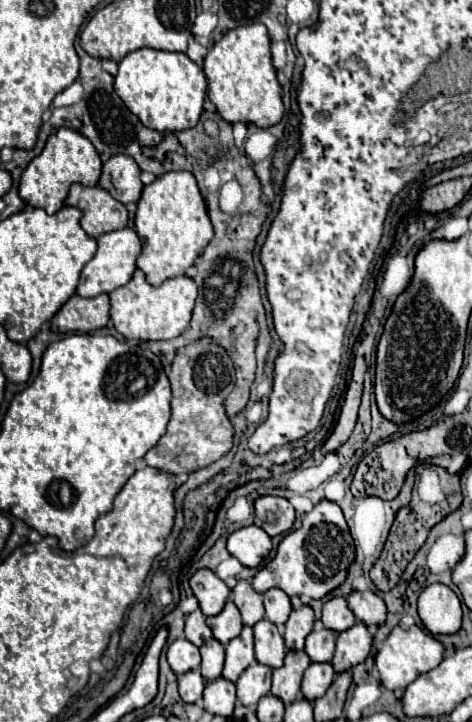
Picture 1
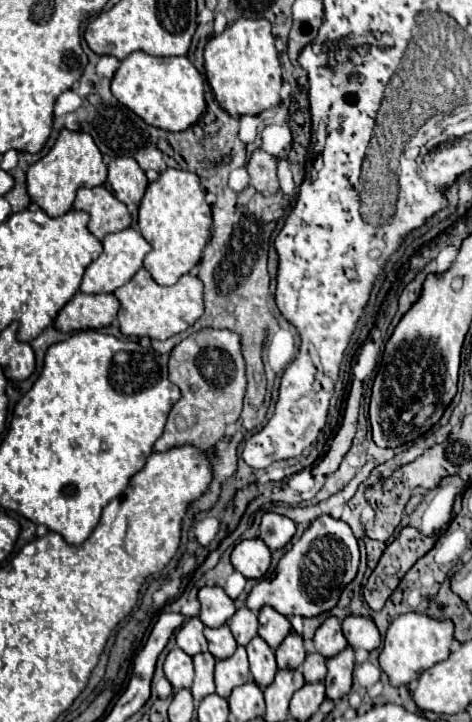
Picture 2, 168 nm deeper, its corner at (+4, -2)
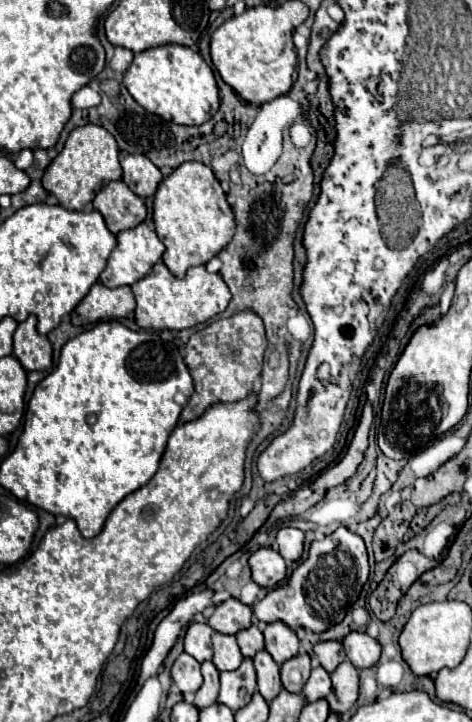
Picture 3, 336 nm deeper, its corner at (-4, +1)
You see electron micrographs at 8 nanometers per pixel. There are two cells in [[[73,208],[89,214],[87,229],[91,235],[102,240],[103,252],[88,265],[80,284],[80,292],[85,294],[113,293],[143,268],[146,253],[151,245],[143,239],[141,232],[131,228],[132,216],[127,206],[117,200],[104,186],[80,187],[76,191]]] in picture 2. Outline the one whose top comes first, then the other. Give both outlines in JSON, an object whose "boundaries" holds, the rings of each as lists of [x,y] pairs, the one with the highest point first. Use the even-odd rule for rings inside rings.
{"boundaries":[[[[104,186],[80,187],[76,191],[73,208],[89,214],[87,229],[100,240],[109,233],[117,233],[131,226],[132,216],[127,206]]],[[[128,227],[117,233],[109,233],[102,240],[103,252],[88,265],[80,284],[80,292],[85,294],[113,293],[143,268],[146,253],[151,252],[151,245],[143,239],[141,232]]]]}

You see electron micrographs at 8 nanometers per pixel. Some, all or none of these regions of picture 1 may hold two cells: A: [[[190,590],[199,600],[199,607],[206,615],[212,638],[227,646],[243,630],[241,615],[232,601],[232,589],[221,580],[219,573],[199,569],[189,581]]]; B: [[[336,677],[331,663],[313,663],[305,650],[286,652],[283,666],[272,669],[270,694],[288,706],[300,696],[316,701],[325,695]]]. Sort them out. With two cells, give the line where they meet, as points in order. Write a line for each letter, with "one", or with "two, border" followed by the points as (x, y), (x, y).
A: two, border (231, 599), (217, 614), (206, 617)
B: two, border (312, 662), (303, 673), (300, 682), (300, 695)

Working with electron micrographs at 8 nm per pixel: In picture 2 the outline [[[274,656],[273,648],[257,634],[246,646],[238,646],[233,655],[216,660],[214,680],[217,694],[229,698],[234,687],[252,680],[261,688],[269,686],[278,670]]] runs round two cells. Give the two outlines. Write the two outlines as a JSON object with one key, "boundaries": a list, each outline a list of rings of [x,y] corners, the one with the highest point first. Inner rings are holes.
{"boundaries":[[[[258,634],[246,645],[246,651],[254,683],[261,688],[269,686],[278,670],[275,651]]],[[[238,646],[233,655],[216,660],[214,680],[216,692],[222,698],[229,698],[234,687],[253,680],[246,646]]]]}

